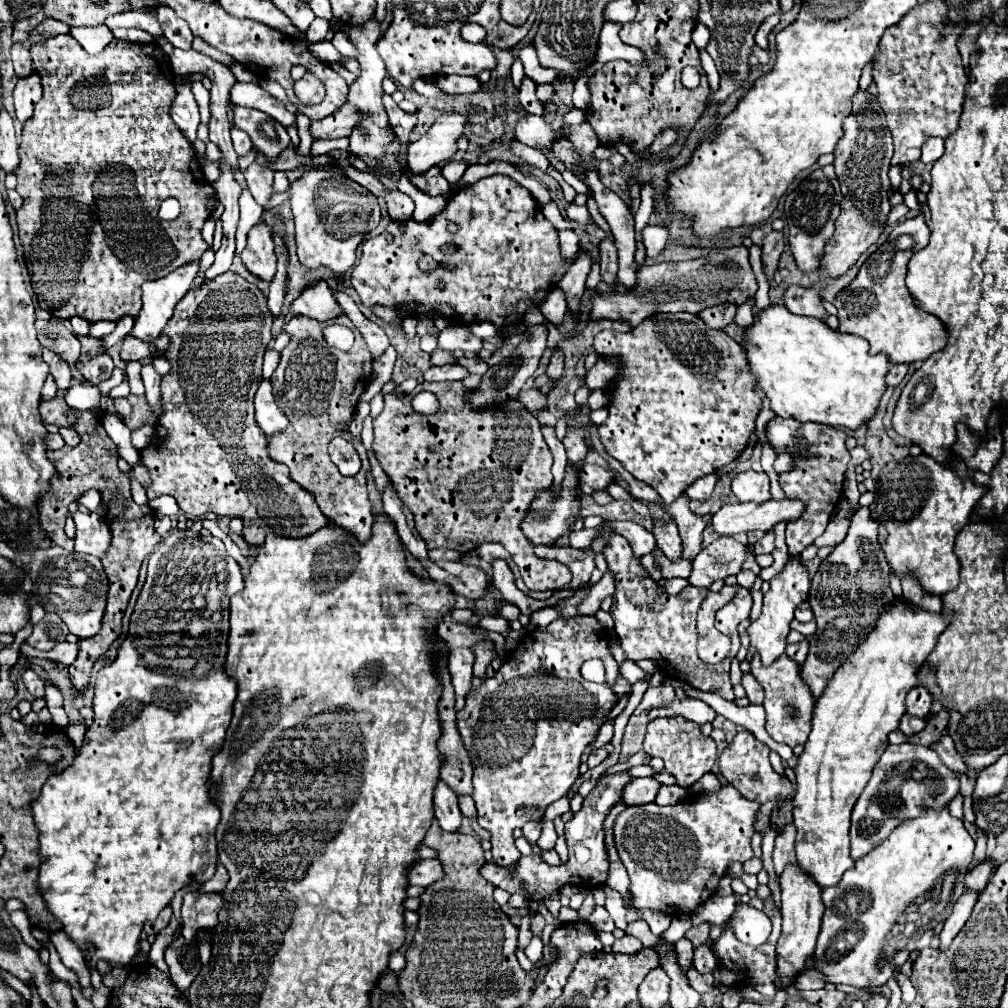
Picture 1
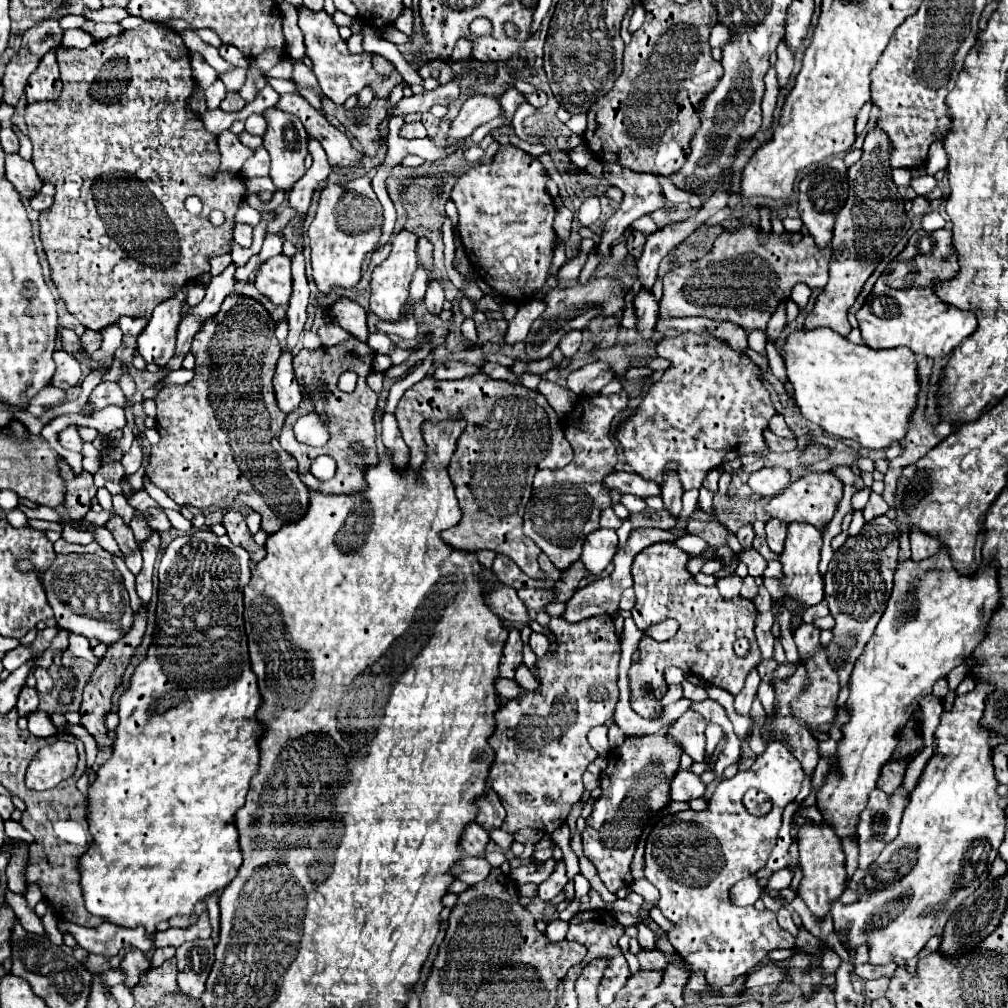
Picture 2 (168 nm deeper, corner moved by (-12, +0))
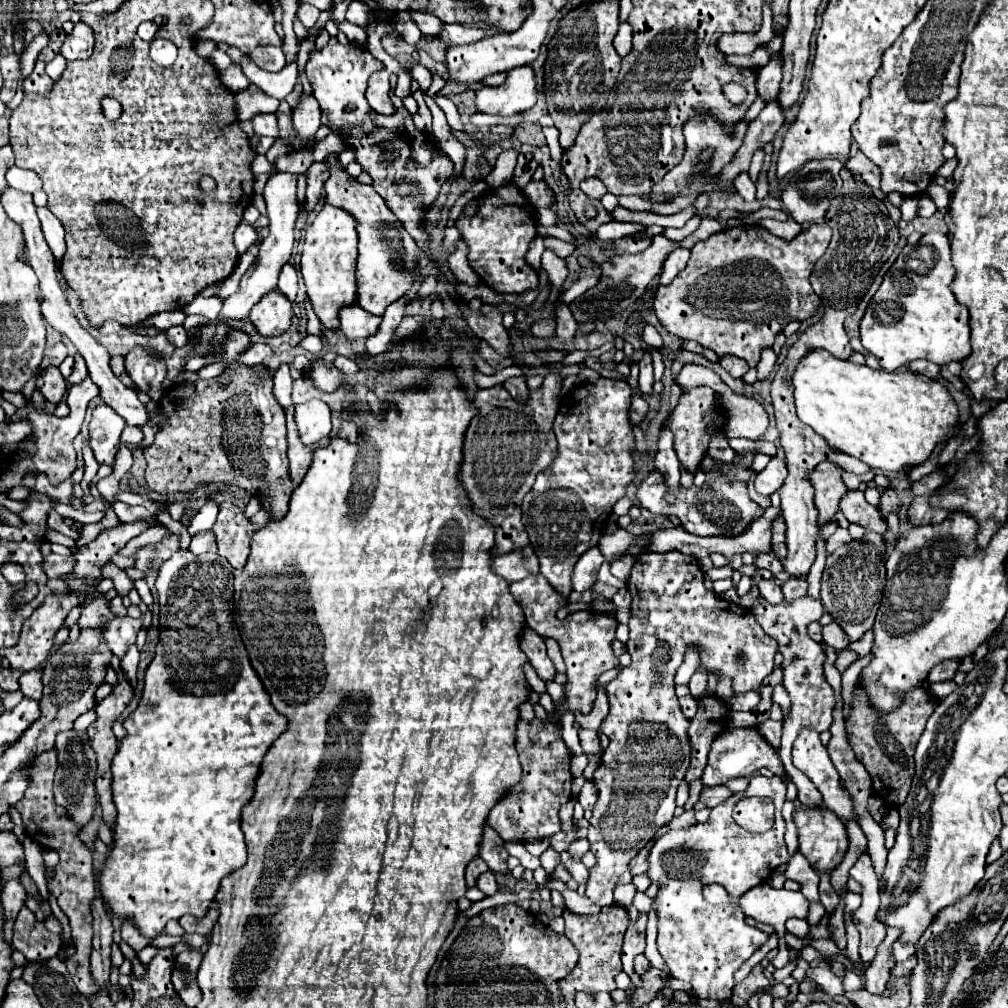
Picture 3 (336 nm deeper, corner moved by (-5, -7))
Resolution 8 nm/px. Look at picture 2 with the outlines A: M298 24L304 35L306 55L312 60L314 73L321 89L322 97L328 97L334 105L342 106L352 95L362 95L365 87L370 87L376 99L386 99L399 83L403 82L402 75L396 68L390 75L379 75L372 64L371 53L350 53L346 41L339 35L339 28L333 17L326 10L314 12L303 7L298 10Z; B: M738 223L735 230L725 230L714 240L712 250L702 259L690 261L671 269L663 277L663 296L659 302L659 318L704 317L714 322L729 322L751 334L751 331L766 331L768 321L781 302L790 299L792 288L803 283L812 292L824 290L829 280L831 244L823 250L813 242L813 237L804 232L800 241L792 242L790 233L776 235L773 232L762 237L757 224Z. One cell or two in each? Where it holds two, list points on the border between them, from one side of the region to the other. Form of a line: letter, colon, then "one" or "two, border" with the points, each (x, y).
A: one
B: one

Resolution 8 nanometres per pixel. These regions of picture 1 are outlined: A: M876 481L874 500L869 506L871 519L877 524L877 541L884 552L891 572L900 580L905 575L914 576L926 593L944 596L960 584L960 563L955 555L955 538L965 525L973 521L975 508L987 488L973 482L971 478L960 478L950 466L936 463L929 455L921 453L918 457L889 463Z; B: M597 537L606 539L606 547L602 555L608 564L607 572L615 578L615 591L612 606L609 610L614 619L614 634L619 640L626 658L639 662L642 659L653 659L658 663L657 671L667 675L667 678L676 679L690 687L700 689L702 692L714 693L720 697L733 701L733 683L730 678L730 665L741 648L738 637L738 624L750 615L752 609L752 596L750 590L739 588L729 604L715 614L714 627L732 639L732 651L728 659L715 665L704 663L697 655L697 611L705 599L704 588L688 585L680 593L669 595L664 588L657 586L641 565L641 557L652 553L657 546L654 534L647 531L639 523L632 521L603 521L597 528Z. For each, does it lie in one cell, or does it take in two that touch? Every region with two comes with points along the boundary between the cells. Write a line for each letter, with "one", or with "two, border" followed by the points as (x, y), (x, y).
A: one
B: two, border (610, 522), (610, 525), (627, 540), (632, 553), (639, 559)

